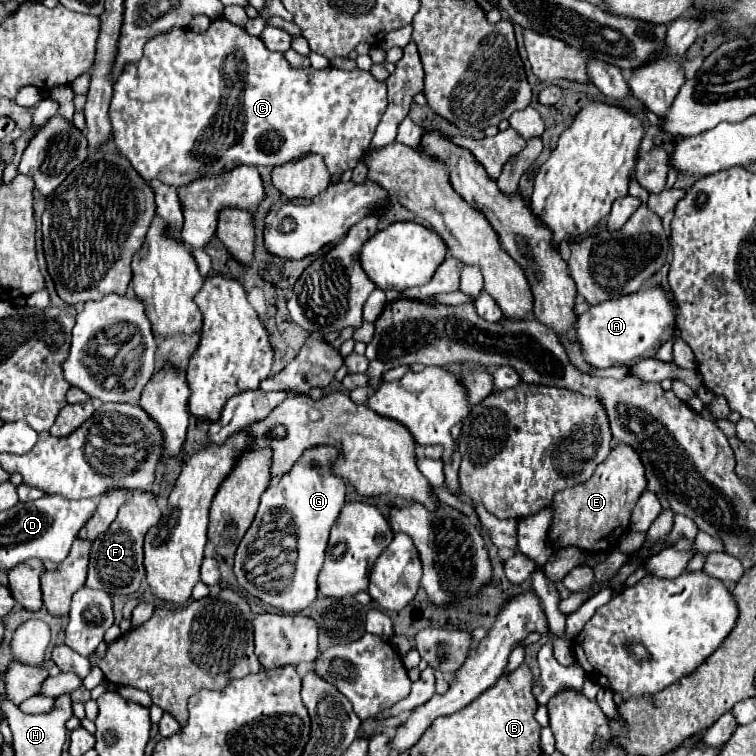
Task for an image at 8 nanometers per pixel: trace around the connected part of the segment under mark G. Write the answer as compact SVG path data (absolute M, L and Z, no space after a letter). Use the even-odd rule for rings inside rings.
M319 445L319 449L307 449L307 453L293 465L291 473L285 473L279 479L279 483L271 485L263 493L254 521L246 532L247 535L244 535L244 537L249 537L249 535L258 534L262 524L262 514L272 514L278 509L279 518L276 523L278 531L282 531L291 523L291 517L293 517L293 523L297 525L297 535L299 535L299 543L297 543L299 557L295 561L295 573L293 573L291 583L285 583L283 589L273 589L273 585L265 585L265 587L241 585L253 597L261 599L263 603L275 605L287 613L301 611L311 601L317 599L317 575L325 561L325 547L329 541L329 531L335 519L339 517L341 507L345 505L345 481L341 477L335 477L335 473L331 473L331 461L335 461L335 449L331 449L329 445ZM301 597L303 597L303 605L301 605Z

